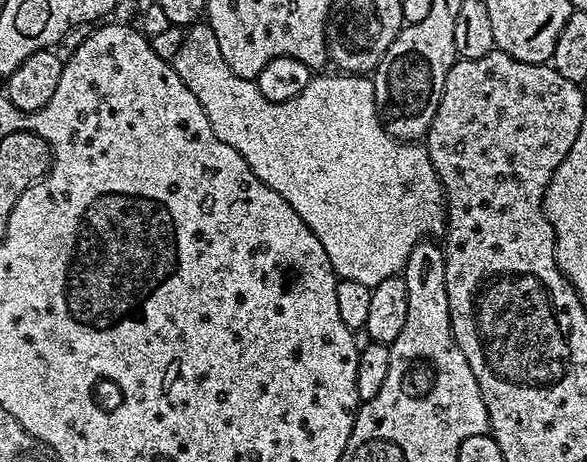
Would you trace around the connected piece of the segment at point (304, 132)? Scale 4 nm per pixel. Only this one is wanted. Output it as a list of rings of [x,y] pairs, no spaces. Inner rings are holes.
[[[205,21],[186,28],[181,49],[177,49],[169,62],[177,77],[189,85],[189,93],[201,101],[201,109],[205,109],[213,133],[217,133],[225,145],[237,149],[256,177],[285,197],[297,217],[313,229],[339,279],[361,281],[361,285],[373,288],[386,278],[399,275],[409,253],[413,253],[413,245],[424,242],[430,231],[444,226],[443,186],[433,169],[433,161],[429,161],[426,146],[403,142],[387,132],[375,104],[374,82],[366,74],[319,73],[297,97],[280,103],[269,101],[254,79],[237,77],[237,73],[229,69],[225,57],[221,57],[217,37],[213,37],[213,29]]]

